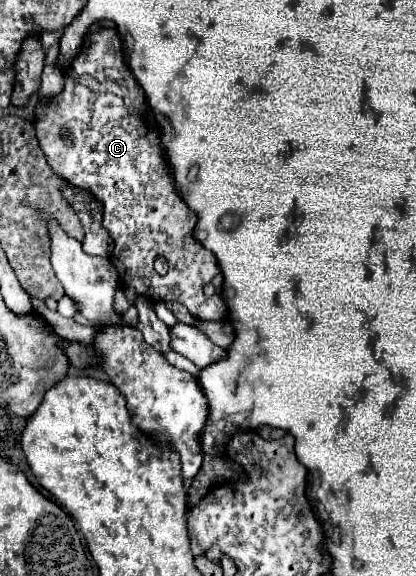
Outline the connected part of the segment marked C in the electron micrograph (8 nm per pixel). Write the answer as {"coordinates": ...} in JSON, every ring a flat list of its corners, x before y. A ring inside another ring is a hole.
{"coordinates":[[101,29,101,31,95,31,95,33,87,33,85,35,85,41,83,41,83,49,79,51,79,55,71,61,71,67,65,71,65,87,63,87,63,91,59,93,59,95,55,95,55,97,41,97,39,99,39,107,35,109,35,129,37,129,37,139,39,139,39,145,41,145,41,149,43,149,43,153,45,153,45,157,47,157,47,161,49,161,49,165,55,169,55,173,59,173,69,185,73,185,73,187,79,187,79,189,87,189,87,191,91,191,101,203,103,203,103,227,109,231,109,235,111,235,111,239,113,239,113,253,111,253,111,263,113,263,113,267,117,269,117,273,119,273,119,283,121,283,121,289,123,289,123,293,125,293,125,297,127,297,127,301,133,305,139,297,145,297,145,299,149,299,149,301,153,301,153,303,157,303,157,301,179,301,181,305,185,305,187,309,189,309,189,313,195,317,195,319,199,319,199,321,223,321,223,319,227,319,229,317,229,311,227,311,227,303,221,299,221,297,205,297,203,295,203,285,205,283,209,283,221,269,219,269,219,265,217,265,217,259,215,259,215,255,211,253,211,251,207,251,195,237,193,237,193,229,195,229,195,223,197,223,197,215,187,207,187,203,179,197,179,193,175,191,175,181,173,181,173,171,171,171,171,165,165,161,165,157,163,157,163,153,165,153,165,149,163,149,163,145,161,145,161,139,159,139,159,125,155,123,155,117,153,117,153,111,151,111,151,107,147,105,147,101,145,101,145,93,143,93,143,89,139,87,139,83,135,81,135,75,131,73,131,69,129,69,129,65,127,65,127,61,125,61,125,53,123,53,123,45,121,45,121,39,119,39,119,35,117,35,117,31,115,29],[61,129,67,129,69,131,69,135,71,135,71,145,69,143,65,143,61,137,59,137,59,131],[157,257,165,257,167,259,167,265,169,265,169,273,165,275,165,277,161,277,161,275,157,275,155,273,155,269,153,269,153,261,157,259]]}

